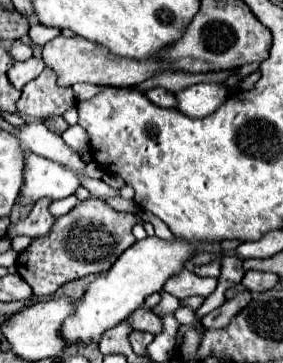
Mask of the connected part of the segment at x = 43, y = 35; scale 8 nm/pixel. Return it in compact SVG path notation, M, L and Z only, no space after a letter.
M31 20L31 28L29 28L29 38L37 44L37 46L45 46L49 40L57 38L61 34L59 28L49 28L49 26L43 26L35 20Z

